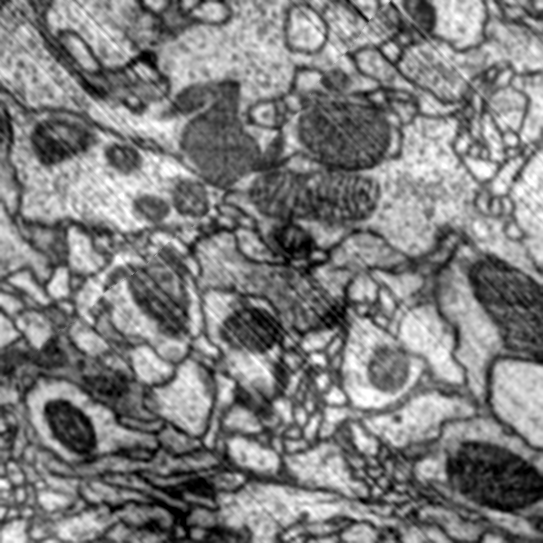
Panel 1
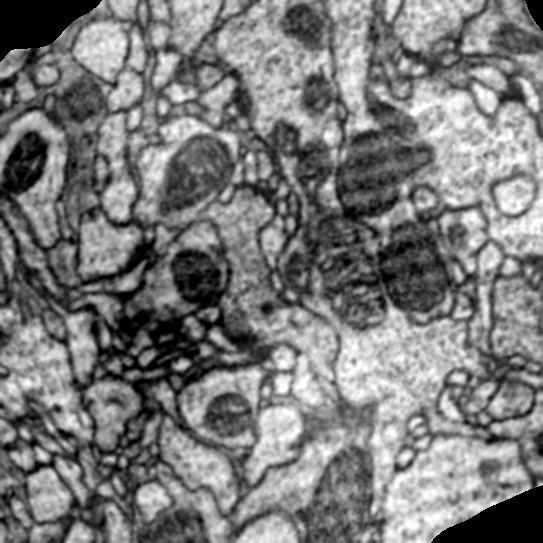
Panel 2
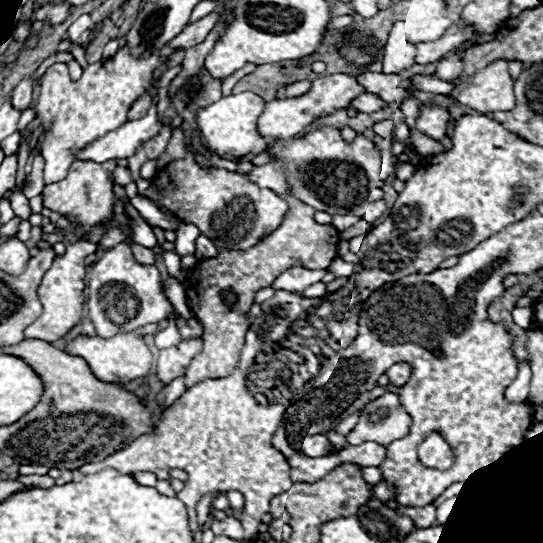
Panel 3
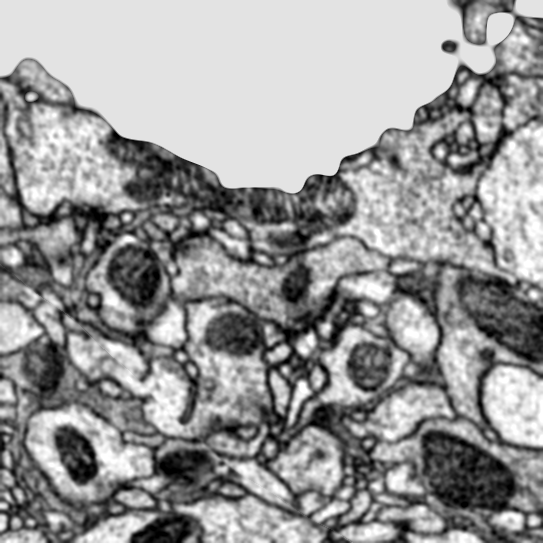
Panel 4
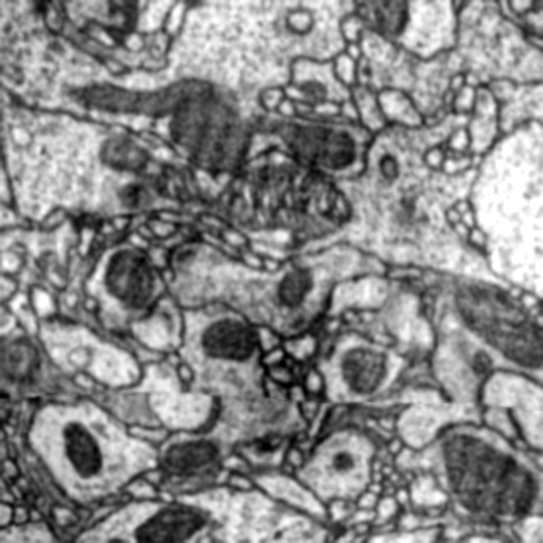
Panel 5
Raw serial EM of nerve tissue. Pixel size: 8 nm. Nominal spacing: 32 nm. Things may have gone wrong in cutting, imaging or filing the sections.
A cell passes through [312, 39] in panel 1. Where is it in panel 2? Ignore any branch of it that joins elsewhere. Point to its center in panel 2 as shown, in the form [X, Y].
[514, 196]

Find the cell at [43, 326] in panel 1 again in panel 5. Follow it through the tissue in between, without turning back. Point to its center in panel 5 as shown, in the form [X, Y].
[20, 304]

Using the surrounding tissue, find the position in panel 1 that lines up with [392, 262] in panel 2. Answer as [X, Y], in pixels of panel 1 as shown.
[330, 150]

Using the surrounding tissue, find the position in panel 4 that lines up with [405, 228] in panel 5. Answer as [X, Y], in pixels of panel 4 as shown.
[409, 222]

